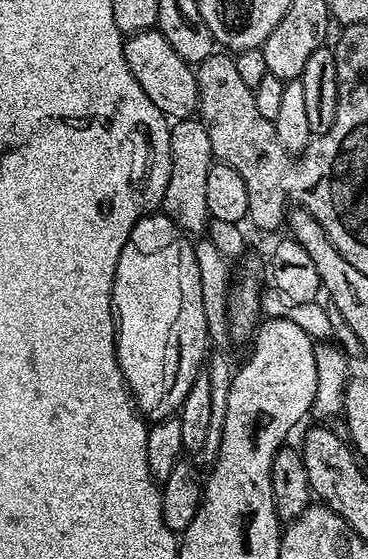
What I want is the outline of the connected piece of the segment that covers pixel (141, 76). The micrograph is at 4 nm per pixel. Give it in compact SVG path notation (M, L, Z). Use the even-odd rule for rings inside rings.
M147 29L131 34L125 40L124 54L126 63L130 63L134 79L138 79L138 87L146 91L152 107L165 118L188 119L199 110L200 96L195 68L184 61L182 55L178 55L178 51L170 47L170 43L166 43L166 35L162 35L159 29Z

